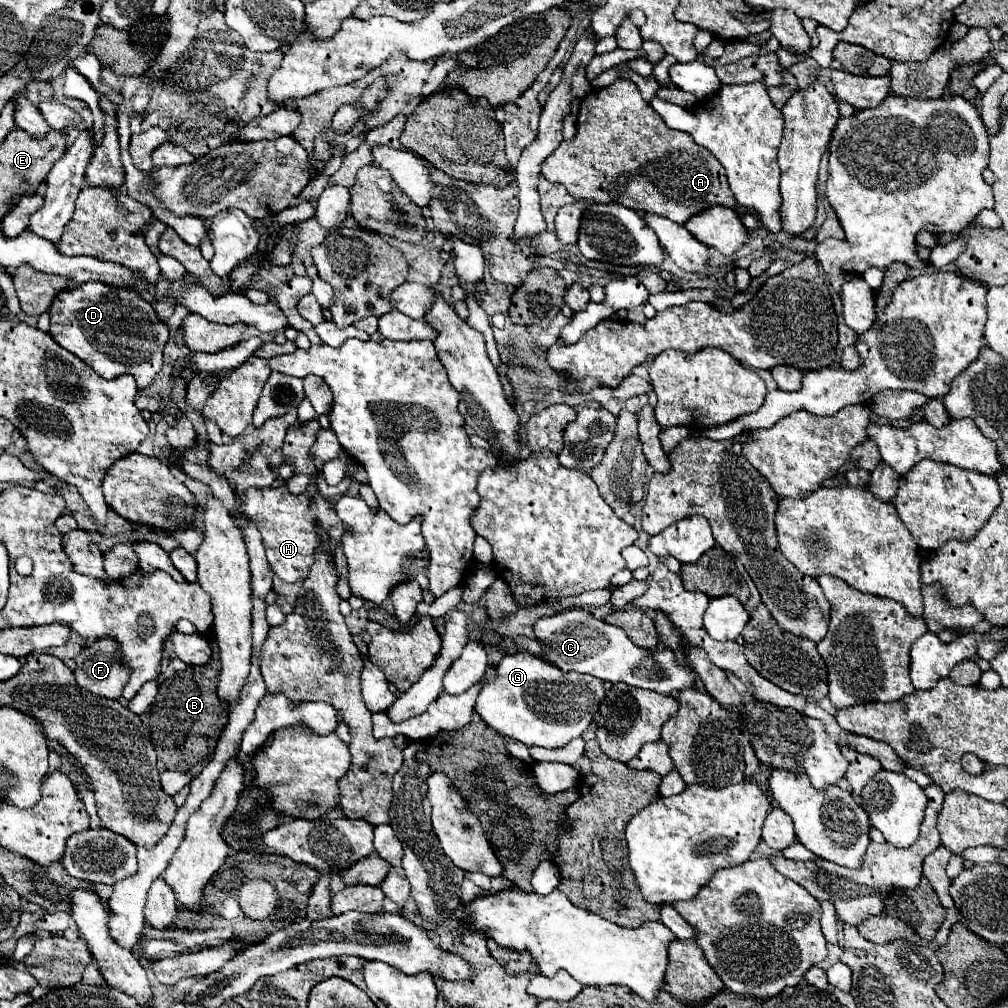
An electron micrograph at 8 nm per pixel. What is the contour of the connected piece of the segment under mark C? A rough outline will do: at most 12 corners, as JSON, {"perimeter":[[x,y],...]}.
{"perimeter":[[583,609],[533,625],[543,659],[663,695],[695,687],[673,651],[641,649]]}

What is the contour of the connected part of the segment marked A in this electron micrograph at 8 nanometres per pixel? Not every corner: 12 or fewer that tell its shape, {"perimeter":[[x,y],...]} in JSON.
{"perimeter":[[635,83],[593,89],[543,163],[573,199],[679,225],[739,207]]}

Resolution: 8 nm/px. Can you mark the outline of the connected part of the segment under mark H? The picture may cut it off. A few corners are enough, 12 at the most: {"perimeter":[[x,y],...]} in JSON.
{"perimeter":[[251,487],[241,513],[271,569],[307,579],[329,535],[331,563],[349,527],[321,493]]}

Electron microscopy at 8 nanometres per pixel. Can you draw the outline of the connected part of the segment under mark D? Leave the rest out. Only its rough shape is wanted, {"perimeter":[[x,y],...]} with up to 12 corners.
{"perimeter":[[87,281],[51,337],[103,379],[151,385],[167,325],[133,291]]}

